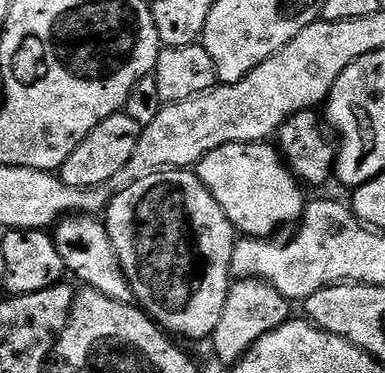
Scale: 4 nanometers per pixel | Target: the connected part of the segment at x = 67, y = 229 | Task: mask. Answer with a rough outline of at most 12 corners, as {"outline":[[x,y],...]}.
{"outline":[[94,215],[55,224],[68,272],[123,303],[131,286],[107,224]]}

